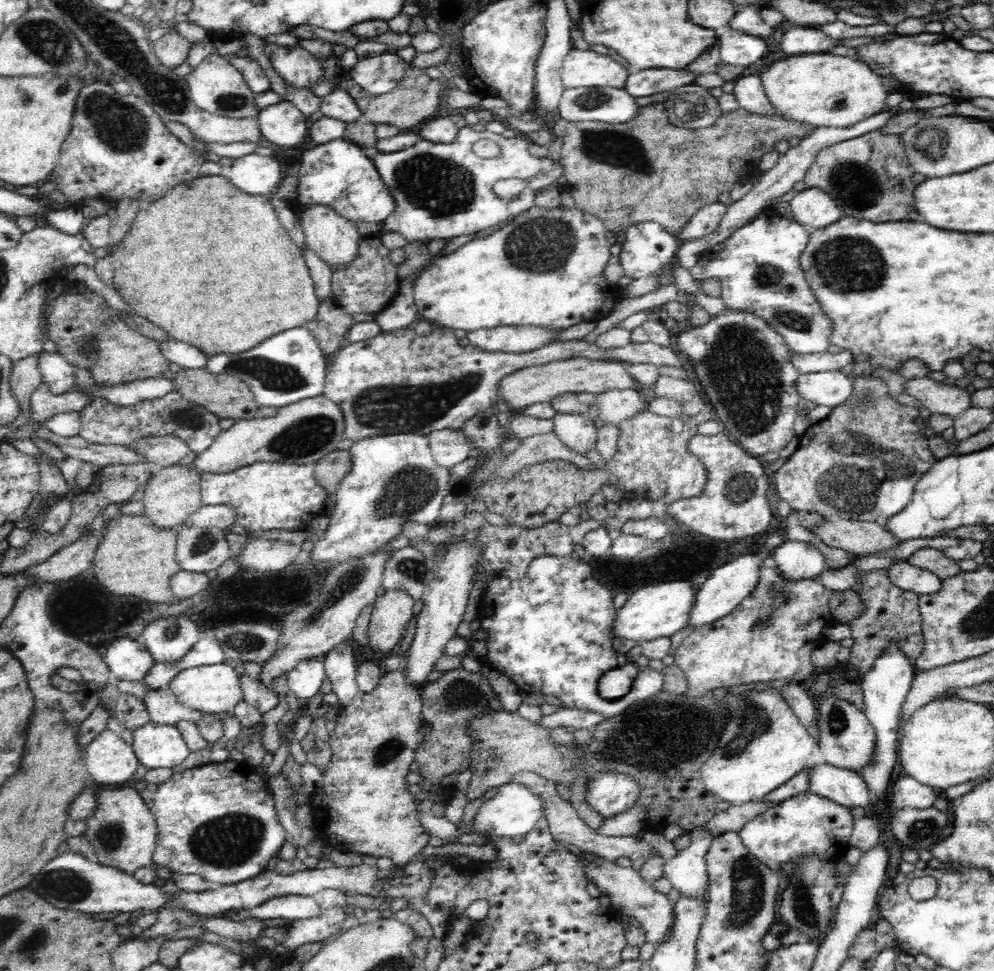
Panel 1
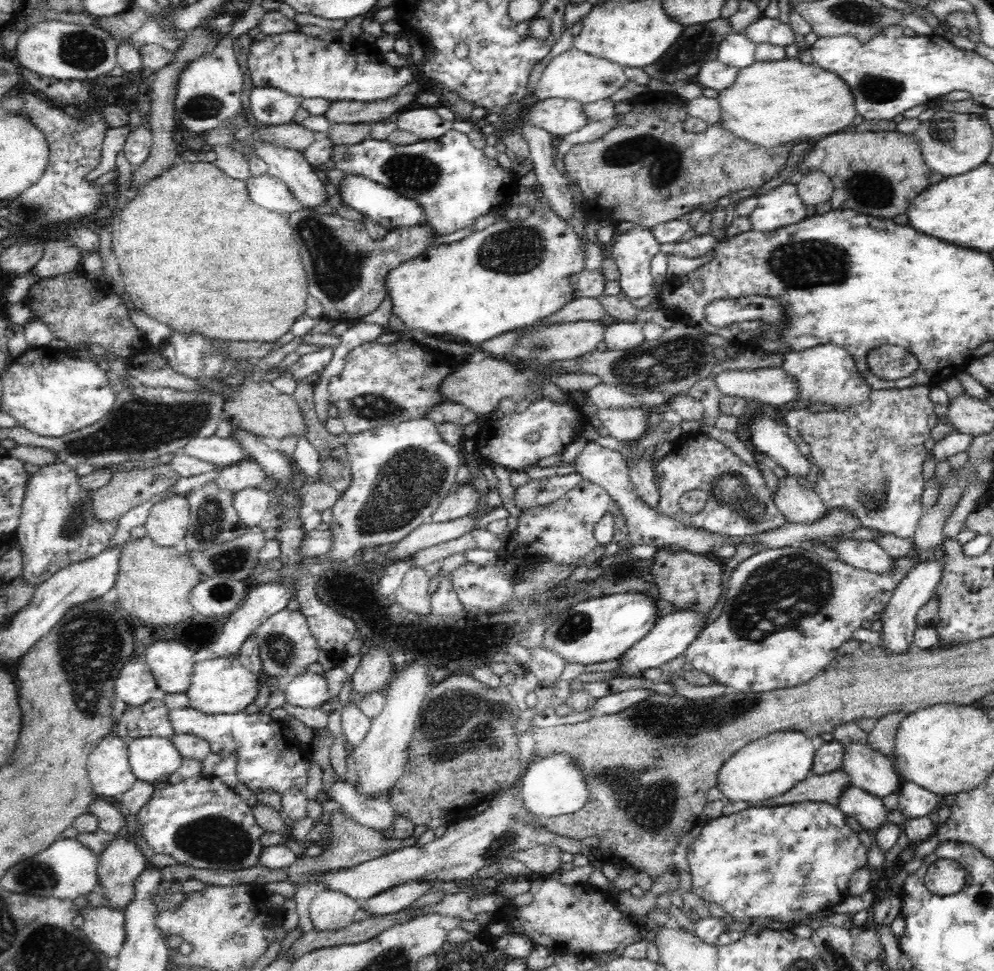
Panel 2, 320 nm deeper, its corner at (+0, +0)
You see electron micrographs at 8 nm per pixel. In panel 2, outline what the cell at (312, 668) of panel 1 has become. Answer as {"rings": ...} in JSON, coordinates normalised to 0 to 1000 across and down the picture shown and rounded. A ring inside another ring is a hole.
{"rings":[[[324,693],[298,695],[288,706],[287,723],[306,729],[322,729],[331,723],[330,711],[328,697]]]}

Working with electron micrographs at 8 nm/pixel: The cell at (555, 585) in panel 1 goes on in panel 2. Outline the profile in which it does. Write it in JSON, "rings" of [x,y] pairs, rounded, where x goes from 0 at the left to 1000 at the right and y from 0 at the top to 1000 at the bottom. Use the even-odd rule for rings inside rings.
{"rings":[[[547,662],[545,665],[539,665],[537,669],[535,669],[535,682],[531,682],[531,692],[535,692],[539,698],[541,698],[541,702],[559,702],[559,698],[565,694],[565,690],[567,690],[567,686],[569,686],[569,682],[567,682],[567,678],[561,670],[555,670],[555,668],[551,668]]]}

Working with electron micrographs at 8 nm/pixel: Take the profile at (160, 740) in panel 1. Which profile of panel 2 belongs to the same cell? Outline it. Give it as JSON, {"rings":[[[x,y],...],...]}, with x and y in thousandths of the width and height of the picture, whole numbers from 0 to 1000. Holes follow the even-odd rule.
{"rings":[[[134,760],[129,771],[130,788],[138,803],[155,807],[173,799],[184,781],[171,760]]]}

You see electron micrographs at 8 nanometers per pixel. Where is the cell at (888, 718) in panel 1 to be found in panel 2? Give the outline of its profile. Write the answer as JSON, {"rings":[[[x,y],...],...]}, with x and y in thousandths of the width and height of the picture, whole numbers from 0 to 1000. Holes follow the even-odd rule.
{"rings":[[[951,567],[937,575],[937,578],[928,578],[910,592],[899,607],[896,618],[888,626],[884,639],[888,642],[887,649],[884,651],[884,665],[888,671],[894,676],[905,676],[913,671],[919,665],[919,653],[922,649],[922,632],[939,613],[945,593],[948,592],[949,576],[952,575]]]}

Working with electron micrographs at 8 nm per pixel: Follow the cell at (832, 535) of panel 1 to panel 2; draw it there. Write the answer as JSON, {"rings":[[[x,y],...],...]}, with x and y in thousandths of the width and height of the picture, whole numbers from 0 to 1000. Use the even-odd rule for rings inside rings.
{"rings":[[[795,489],[783,493],[778,516],[791,536],[797,539],[815,540],[833,527],[827,514],[817,504],[811,504]]]}

